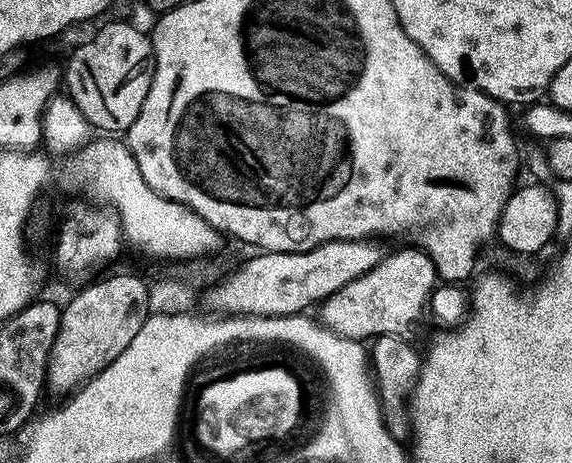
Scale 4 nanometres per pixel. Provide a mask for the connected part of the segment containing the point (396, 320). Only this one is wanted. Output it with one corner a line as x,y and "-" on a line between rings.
417,247
398,249
395,253
387,252
382,261
376,263
370,271
352,279
350,283
340,287
332,296
321,302
322,315
320,315
320,321
332,333
359,342
365,342
366,337
375,339
380,336
406,335
409,329
421,319
422,312
424,314
427,312
428,302
435,288
434,261
429,255

